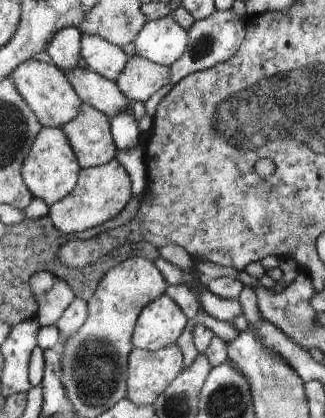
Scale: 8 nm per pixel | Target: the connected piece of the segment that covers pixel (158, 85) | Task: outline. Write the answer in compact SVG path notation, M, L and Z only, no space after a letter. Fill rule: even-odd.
M143 56L130 57L119 75L119 89L133 102L146 103L155 93L171 86L172 69Z

